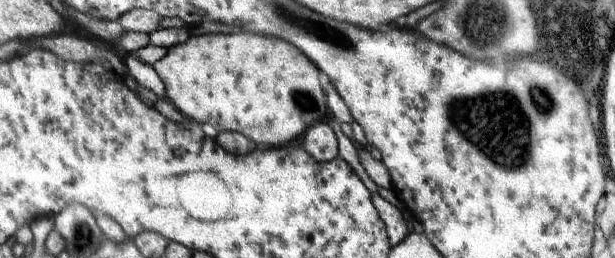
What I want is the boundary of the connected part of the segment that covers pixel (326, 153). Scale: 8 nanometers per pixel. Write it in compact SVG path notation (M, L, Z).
M327 119L310 126L297 142L317 162L331 162L339 157L337 138Z

